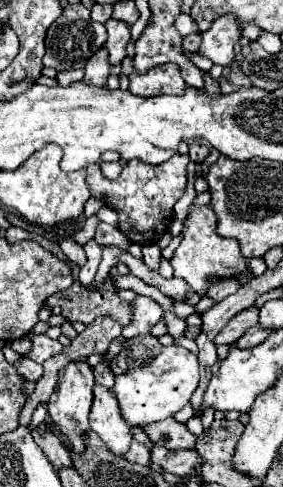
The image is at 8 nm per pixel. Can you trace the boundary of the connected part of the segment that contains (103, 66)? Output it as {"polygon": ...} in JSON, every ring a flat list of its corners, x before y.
{"polygon":[[100,48,86,64,86,76,84,82,86,84,94,84,94,86,106,86,106,78,110,74,110,62,108,62,108,52,104,48]]}

